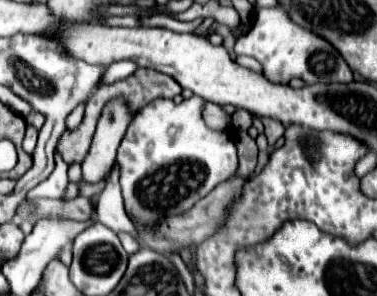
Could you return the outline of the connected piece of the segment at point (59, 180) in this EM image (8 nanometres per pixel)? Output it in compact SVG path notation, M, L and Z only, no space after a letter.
M55 156L55 170L53 174L43 180L39 186L35 186L31 190L33 196L41 196L41 198L61 198L65 196L65 190L69 186L69 178L67 178L67 164L61 160L61 156Z

